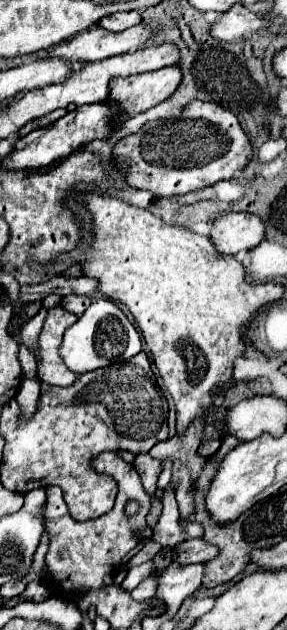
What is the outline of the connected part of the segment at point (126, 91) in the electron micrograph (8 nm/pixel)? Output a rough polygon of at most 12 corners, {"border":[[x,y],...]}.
{"border":[[172,65],[114,79],[124,121],[166,101],[182,83]]}

